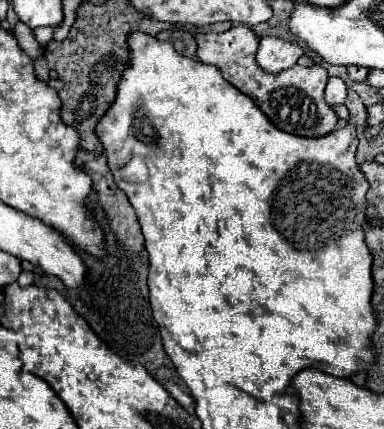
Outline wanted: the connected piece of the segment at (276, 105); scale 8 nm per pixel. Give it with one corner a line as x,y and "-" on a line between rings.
236,25
224,33
196,33
198,49
196,57
202,63
220,69
222,77
240,89
244,95
256,101
256,105
268,115
268,119
282,131
300,137
322,137
334,131
338,117
334,109
324,101
324,87
328,83
328,73
322,65
302,67
294,65
282,73
266,73
256,63
256,49
260,37
246,25

